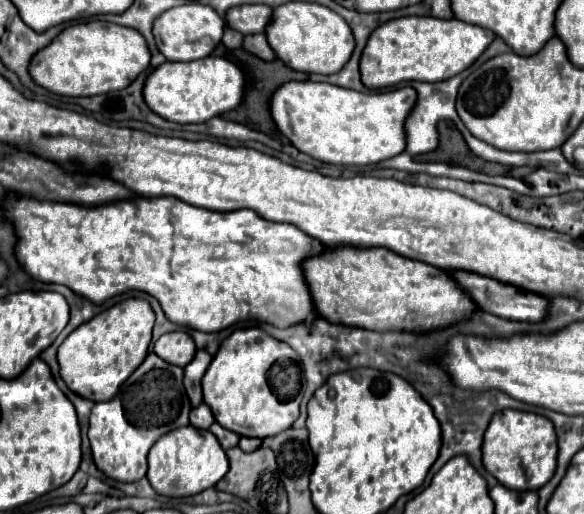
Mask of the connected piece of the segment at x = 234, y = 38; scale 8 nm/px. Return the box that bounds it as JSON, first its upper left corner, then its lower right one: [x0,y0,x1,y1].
[222,28,243,50]

